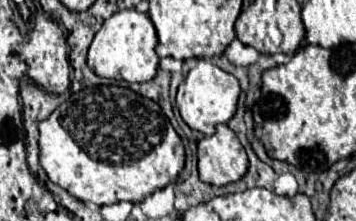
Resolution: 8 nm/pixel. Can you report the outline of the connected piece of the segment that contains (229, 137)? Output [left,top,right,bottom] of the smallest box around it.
[199,125,249,187]

